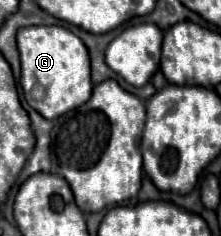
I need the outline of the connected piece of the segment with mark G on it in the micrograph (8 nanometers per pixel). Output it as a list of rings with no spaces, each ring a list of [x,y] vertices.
[[[25,26],[17,32],[21,52],[21,88],[25,100],[47,120],[53,120],[81,104],[91,96],[89,52],[81,38],[65,26]]]

